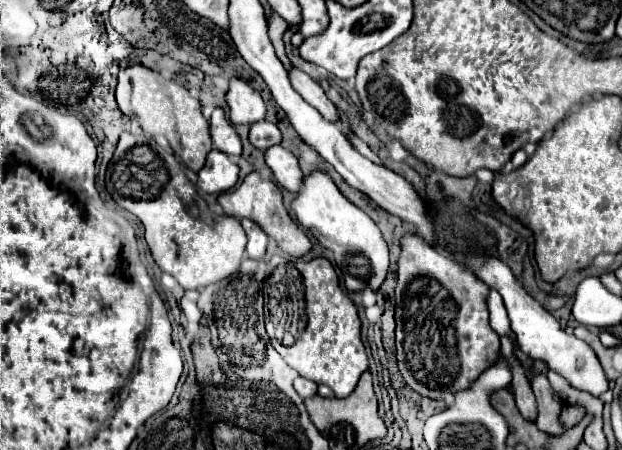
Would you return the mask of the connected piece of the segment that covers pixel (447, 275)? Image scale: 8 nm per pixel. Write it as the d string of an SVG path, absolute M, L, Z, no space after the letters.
M419 235L401 237L401 257L395 287L395 321L397 321L397 365L405 383L419 395L443 399L445 391L457 393L469 389L471 383L493 365L499 353L499 335L489 327L485 305L489 287L483 285L469 269L429 247Z

